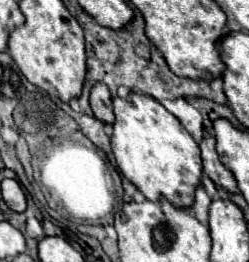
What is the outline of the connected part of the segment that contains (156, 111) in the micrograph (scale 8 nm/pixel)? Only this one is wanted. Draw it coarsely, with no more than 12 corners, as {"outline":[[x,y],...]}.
{"outline":[[148,94],[112,98],[118,170],[190,208],[196,140]]}

